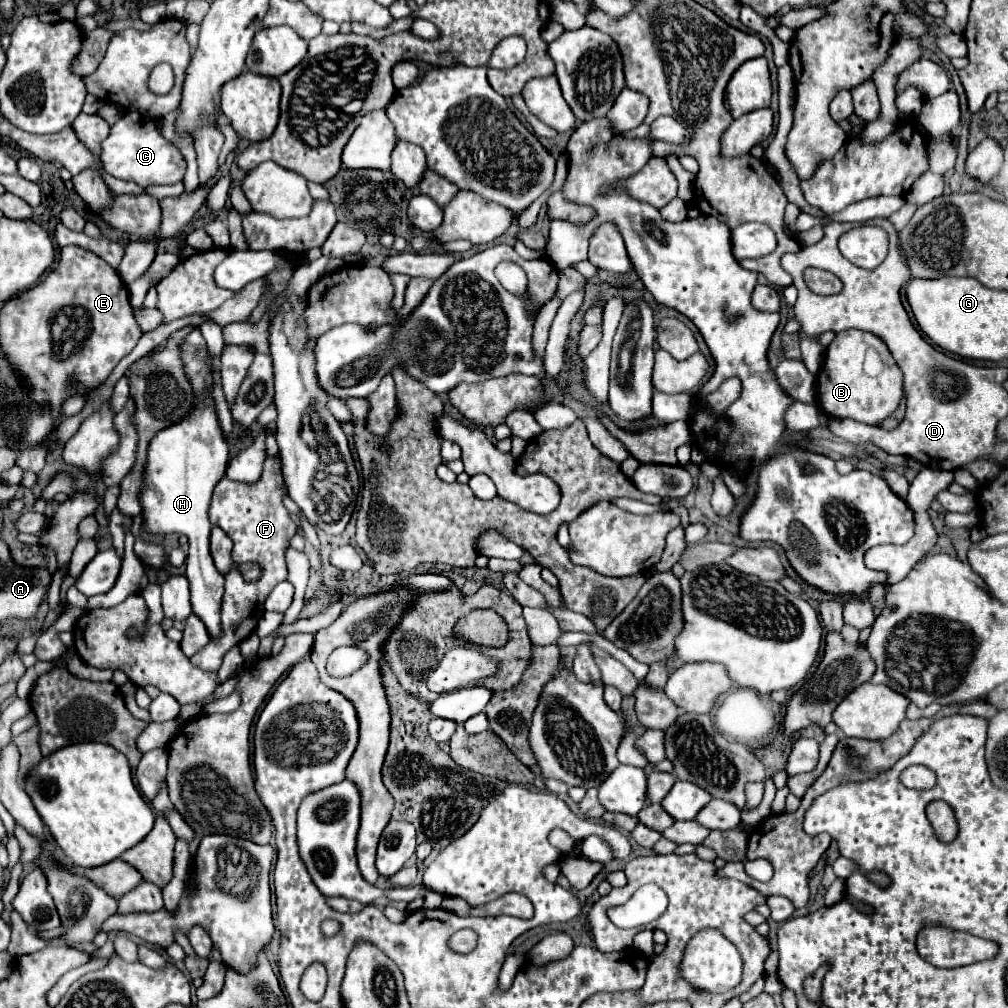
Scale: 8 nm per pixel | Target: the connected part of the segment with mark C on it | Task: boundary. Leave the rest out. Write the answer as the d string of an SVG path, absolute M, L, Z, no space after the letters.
M127 112L123 118L119 118L113 126L109 136L101 144L101 154L99 154L103 168L121 180L133 180L135 184L147 188L153 184L175 184L181 182L187 170L187 162L181 156L181 152L169 144L157 124L153 120L147 120L139 116L137 112Z

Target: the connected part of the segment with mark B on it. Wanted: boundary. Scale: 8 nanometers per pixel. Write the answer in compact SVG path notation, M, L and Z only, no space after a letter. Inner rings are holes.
M845 330L835 336L835 340L827 346L825 352L825 366L817 374L817 400L823 412L833 418L851 418L863 424L877 426L889 414L893 414L903 398L901 388L901 370L893 360L887 344L877 338L875 334L861 332L861 330ZM867 346L873 346L883 360L883 372L877 376L869 376L863 370L863 356Z

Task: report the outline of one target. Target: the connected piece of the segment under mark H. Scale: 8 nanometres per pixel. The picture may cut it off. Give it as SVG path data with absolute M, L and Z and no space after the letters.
M199 328L187 336L181 346L181 358L185 362L191 384L197 392L199 406L187 420L173 424L155 436L149 444L149 456L145 466L145 480L141 490L141 506L145 514L145 530L153 534L185 534L189 538L186 570L184 575L189 580L193 612L205 622L211 636L219 636L219 600L223 596L223 576L217 572L211 554L209 554L209 504L215 484L225 476L229 460L229 444L219 428L217 410L209 406L209 352L205 338Z

